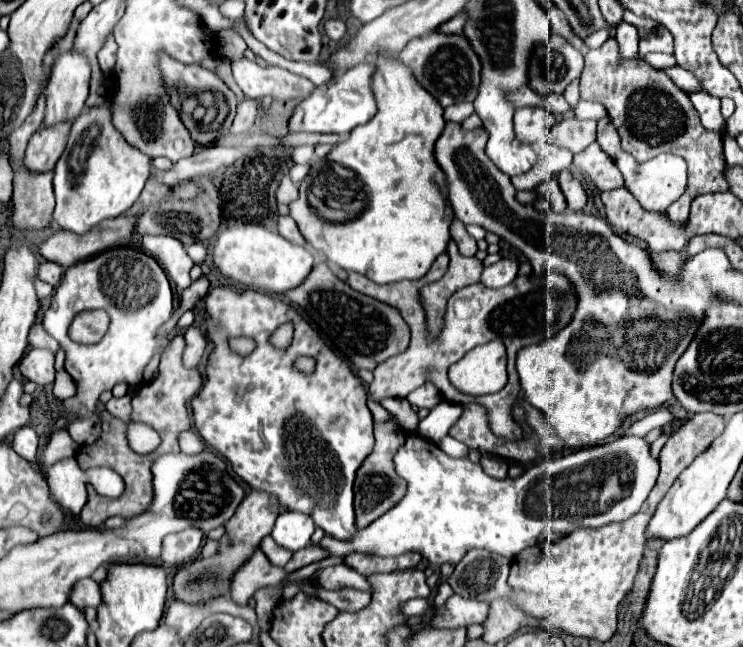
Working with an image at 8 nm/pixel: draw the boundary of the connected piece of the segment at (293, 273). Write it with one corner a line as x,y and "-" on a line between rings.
236,222
218,232
214,244
214,264
236,286
248,286
270,294
284,294
286,290
302,284
314,266
314,258
306,248
288,242
278,232
270,232
262,224

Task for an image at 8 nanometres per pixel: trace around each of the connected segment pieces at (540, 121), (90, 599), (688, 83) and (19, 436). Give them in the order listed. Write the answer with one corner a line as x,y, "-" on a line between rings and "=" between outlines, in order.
518,108
514,114
514,130
520,142
538,142
554,126
556,116
546,108
=
92,578
78,580
78,584
74,584
74,588
70,592
70,600
68,602
74,604
76,608
80,608
80,610
84,610
86,606
96,608
102,602
98,582
94,582
=
668,68
666,70
666,74
674,80
674,84
678,86
678,88
682,88
684,92
696,92
696,90
702,90
700,88
700,82
694,78
694,74
690,74
688,70
684,70
684,68
=
22,426
20,430
16,430
16,434
12,438
12,448
24,460
34,462
36,450
38,450
38,436
36,436
36,432
30,426

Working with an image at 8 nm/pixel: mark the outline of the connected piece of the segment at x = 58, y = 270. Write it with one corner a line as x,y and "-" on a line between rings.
40,262
40,266
38,266
38,278
42,282
48,282
54,288
60,284
62,274
64,274
64,268
54,262

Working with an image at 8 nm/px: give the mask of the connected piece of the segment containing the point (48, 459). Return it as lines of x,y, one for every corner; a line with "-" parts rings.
58,430
52,434
48,446
44,448
42,452
42,466
48,468
52,466
54,462
62,460
62,458
68,458
68,456
74,456
78,452
78,446
76,442
70,438
70,434
66,430

